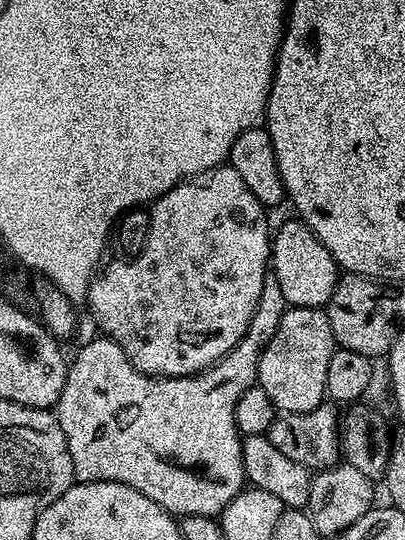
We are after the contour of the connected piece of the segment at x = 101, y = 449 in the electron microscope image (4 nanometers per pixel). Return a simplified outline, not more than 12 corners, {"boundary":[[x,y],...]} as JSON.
{"boundary":[[265,275],[207,371],[142,373],[113,339],[54,408],[81,483],[176,517],[246,487],[236,402],[289,306]]}

